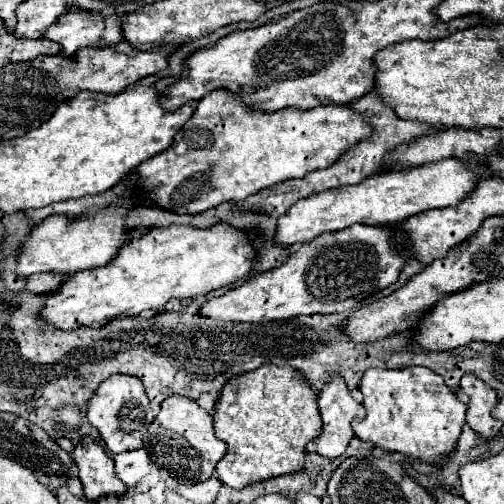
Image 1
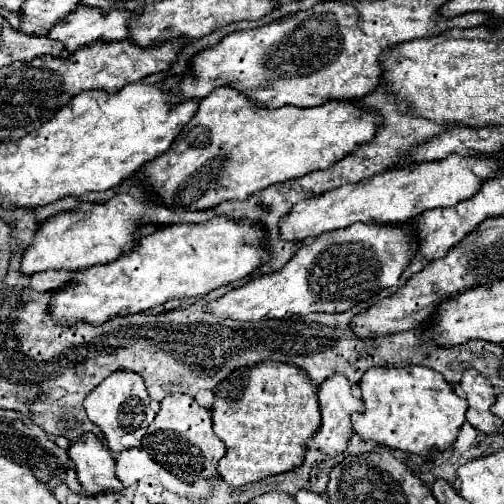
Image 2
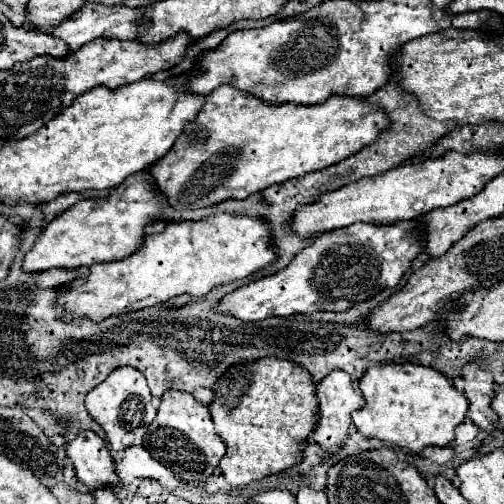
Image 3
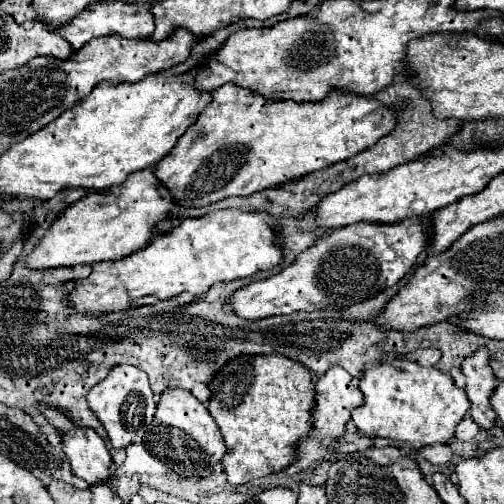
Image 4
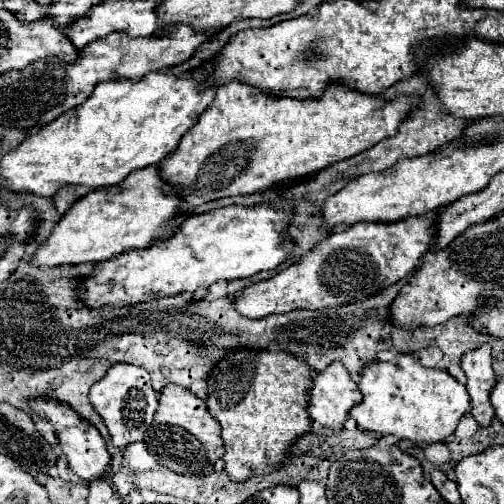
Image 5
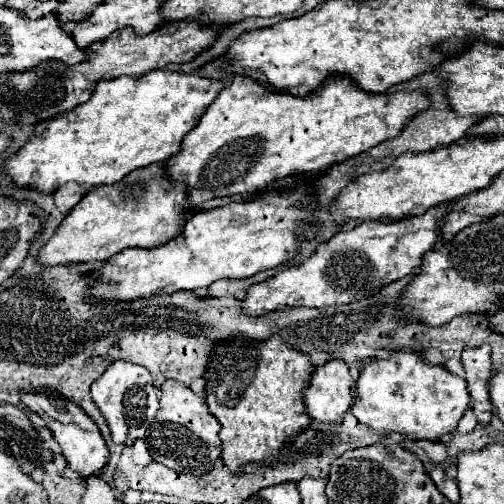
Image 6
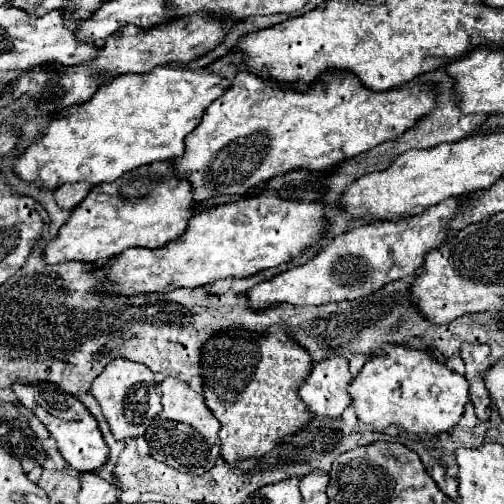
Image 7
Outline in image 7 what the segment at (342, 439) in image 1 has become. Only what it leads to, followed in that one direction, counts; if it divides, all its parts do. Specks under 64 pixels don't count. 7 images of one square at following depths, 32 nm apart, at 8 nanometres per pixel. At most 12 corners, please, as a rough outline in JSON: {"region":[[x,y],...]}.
{"region":[[348,360],[314,364],[300,398],[316,418],[340,418],[352,404]]}

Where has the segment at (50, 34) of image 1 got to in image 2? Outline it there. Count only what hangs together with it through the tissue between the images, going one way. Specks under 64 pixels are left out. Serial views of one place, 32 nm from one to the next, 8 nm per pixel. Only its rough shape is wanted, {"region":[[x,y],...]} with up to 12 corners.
{"region":[[76,8],[48,38],[72,54],[94,42],[128,40],[130,12]]}

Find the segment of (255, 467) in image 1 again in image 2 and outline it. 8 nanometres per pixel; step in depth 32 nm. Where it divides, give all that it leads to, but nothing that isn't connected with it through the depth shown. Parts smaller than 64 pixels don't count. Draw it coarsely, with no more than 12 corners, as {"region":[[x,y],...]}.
{"region":[[296,366],[232,372],[212,406],[218,476],[242,488],[304,462],[320,428]]}

